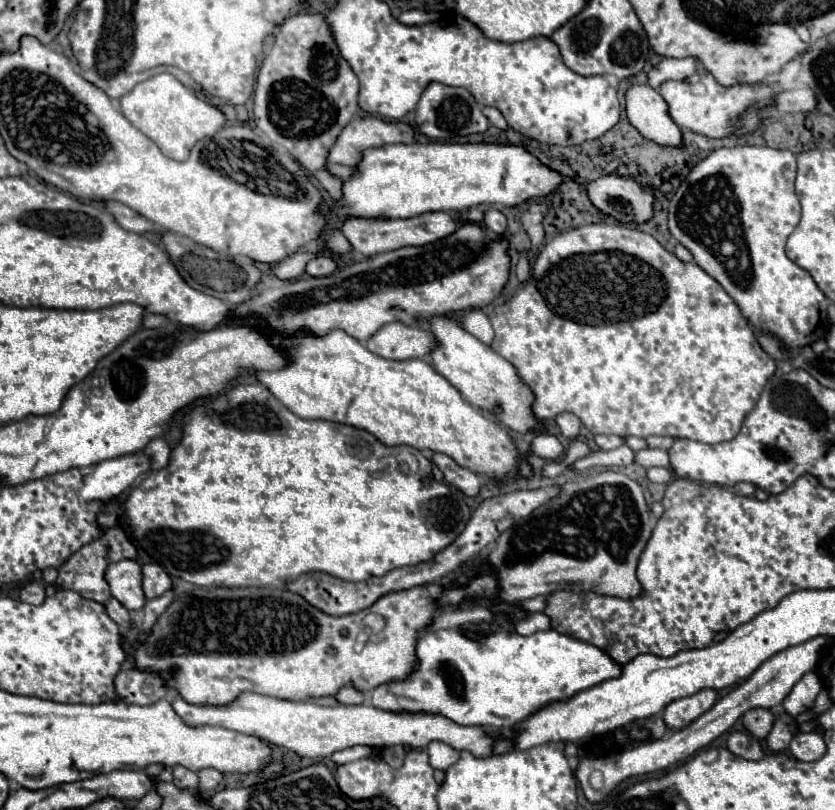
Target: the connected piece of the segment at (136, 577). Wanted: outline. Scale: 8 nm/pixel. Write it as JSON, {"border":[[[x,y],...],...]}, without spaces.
{"border":[[[120,560],[110,564],[106,570],[106,580],[110,584],[112,596],[126,608],[144,608],[146,596],[142,590],[142,568],[136,560]]]}

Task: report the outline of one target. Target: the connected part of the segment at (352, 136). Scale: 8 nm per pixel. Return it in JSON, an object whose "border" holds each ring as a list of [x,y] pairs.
{"border":[[[376,116],[354,118],[338,136],[330,150],[328,162],[356,166],[364,148],[380,148],[384,144],[412,144],[414,130],[406,122],[388,122]]]}

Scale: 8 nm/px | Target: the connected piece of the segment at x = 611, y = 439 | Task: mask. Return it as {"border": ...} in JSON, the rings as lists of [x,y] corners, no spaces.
{"border":[[[596,436],[594,442],[596,442],[596,446],[602,448],[602,450],[614,450],[614,448],[618,448],[620,444],[624,444],[624,438],[620,438],[620,436]]]}

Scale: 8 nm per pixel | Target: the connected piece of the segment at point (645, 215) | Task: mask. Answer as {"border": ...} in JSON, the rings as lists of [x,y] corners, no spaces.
{"border":[[[604,176],[588,184],[588,196],[592,204],[608,216],[614,216],[622,224],[646,222],[652,218],[654,196],[650,188],[640,186],[632,178]]]}

